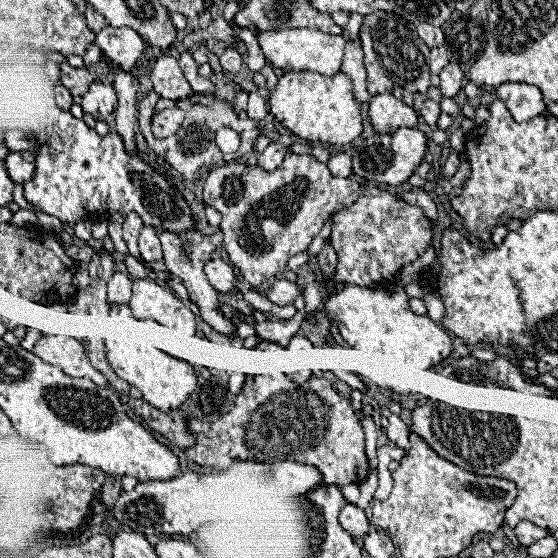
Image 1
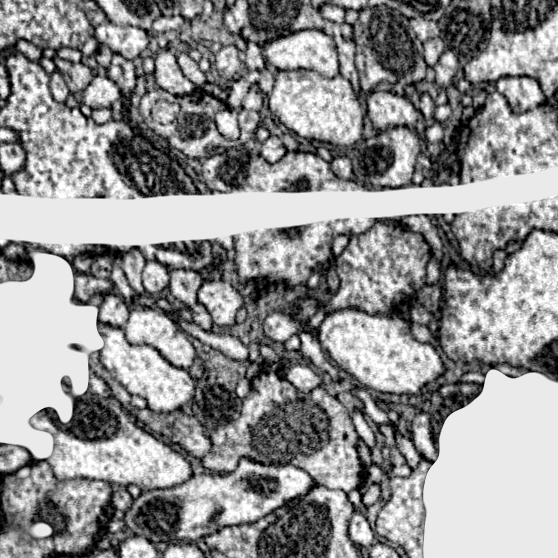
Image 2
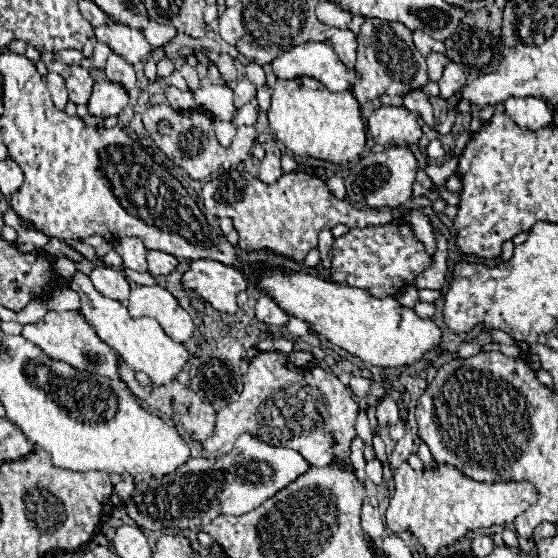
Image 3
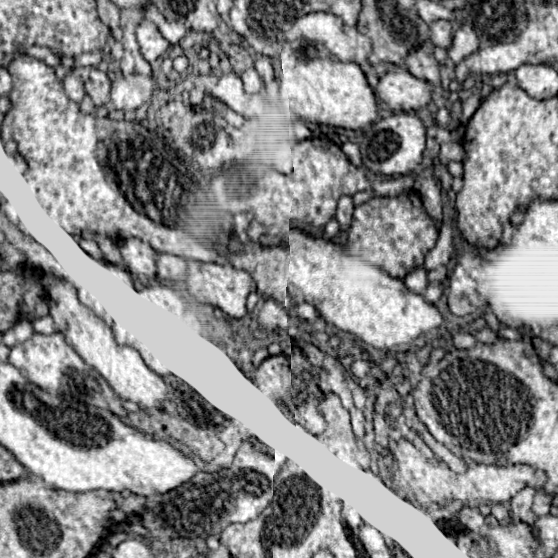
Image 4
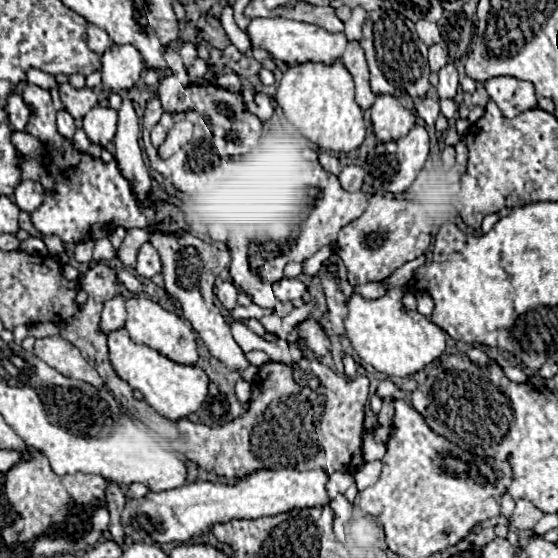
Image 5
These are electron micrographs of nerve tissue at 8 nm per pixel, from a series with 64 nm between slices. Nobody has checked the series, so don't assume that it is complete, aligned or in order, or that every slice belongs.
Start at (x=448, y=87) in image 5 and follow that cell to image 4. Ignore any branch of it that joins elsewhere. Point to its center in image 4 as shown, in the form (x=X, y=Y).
(x=464, y=40)

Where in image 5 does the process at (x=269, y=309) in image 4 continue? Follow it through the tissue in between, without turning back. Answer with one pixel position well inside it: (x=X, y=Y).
(x=289, y=289)

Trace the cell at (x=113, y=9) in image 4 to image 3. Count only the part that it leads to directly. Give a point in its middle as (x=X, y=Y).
(x=91, y=13)

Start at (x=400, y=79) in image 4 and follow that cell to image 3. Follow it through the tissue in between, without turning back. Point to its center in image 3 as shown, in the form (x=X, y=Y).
(x=391, y=126)

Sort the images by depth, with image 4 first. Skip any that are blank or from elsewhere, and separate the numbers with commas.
4, 3, 2, 1, 5

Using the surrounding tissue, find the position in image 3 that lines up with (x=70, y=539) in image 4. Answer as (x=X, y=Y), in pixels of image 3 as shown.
(x=75, y=520)

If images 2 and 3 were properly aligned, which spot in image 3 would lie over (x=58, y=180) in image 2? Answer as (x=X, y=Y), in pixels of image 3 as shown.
(x=59, y=205)

